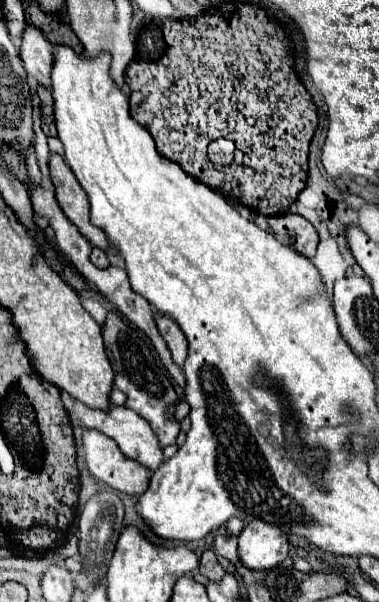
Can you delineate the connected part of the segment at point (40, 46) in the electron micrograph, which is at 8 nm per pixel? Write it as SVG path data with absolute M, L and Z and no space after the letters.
M37 27L23 29L21 35L21 47L19 55L23 59L23 65L31 77L35 77L41 85L51 87L51 63L53 63L53 45L37 31Z

